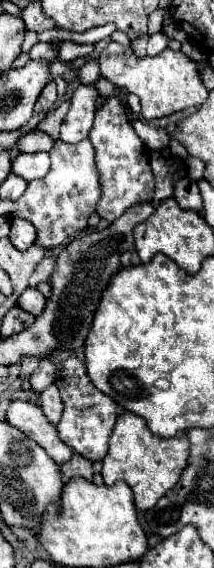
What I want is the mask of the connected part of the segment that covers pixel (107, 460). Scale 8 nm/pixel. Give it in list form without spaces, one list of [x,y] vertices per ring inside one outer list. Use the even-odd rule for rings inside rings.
[[[124,411],[114,427],[114,433],[110,437],[110,451],[102,461],[102,477],[106,485],[112,485],[116,481],[126,481],[134,493],[136,509],[146,511],[158,503],[158,499],[172,489],[188,459],[188,437],[184,431],[170,439],[162,439],[146,427],[146,421],[140,419],[136,413]]]

